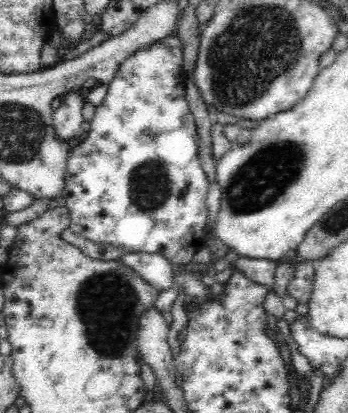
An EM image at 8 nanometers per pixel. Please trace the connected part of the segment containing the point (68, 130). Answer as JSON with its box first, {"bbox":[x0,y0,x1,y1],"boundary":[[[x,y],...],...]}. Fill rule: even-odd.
{"bbox":[52,88,84,141],"boundary":[[[77,88],[65,95],[66,98],[62,101],[62,106],[57,108],[52,115],[52,124],[55,135],[60,140],[69,141],[82,134],[84,102],[81,95],[77,93]]]}

